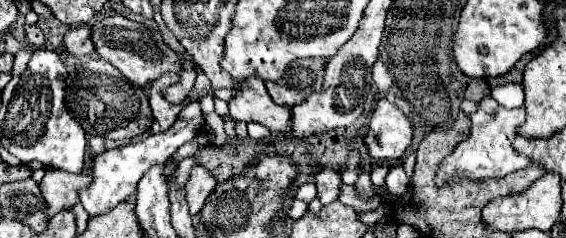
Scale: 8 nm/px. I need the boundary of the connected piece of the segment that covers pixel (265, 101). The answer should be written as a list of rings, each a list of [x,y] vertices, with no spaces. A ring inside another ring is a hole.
[[[249,78],[241,86],[241,94],[235,94],[229,102],[229,116],[243,122],[259,122],[275,132],[291,130],[291,106],[275,104],[261,78]]]

